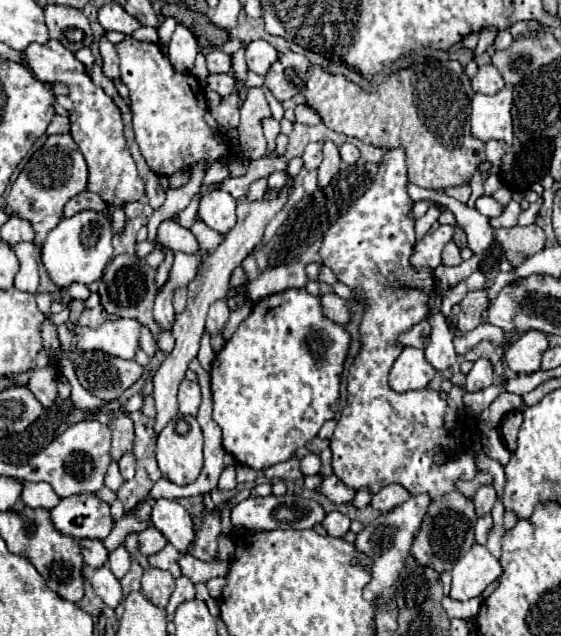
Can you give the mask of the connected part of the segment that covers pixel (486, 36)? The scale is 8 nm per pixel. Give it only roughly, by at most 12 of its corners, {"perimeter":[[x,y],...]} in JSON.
{"perimeter":[[483,28],[475,54],[483,54],[495,40],[497,28]]}

